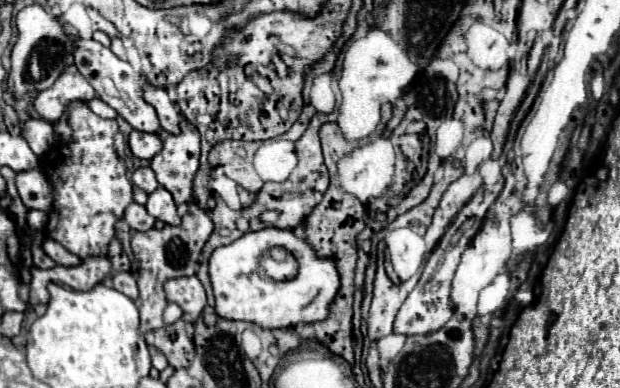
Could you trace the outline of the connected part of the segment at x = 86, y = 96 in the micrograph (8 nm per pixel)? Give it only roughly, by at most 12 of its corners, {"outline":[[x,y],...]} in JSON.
{"outline":[[69,66],[33,108],[43,120],[57,124],[71,100],[97,98],[91,84]]}

